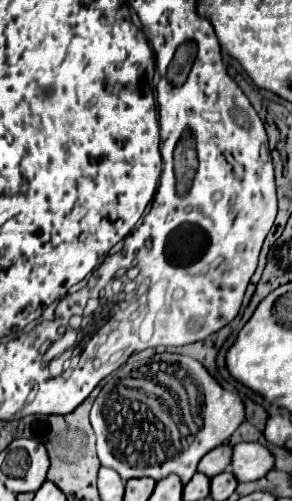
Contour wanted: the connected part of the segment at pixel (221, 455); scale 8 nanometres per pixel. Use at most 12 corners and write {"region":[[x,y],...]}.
{"region":[[222,444],[200,460],[198,472],[216,476],[232,462],[232,446]]}

